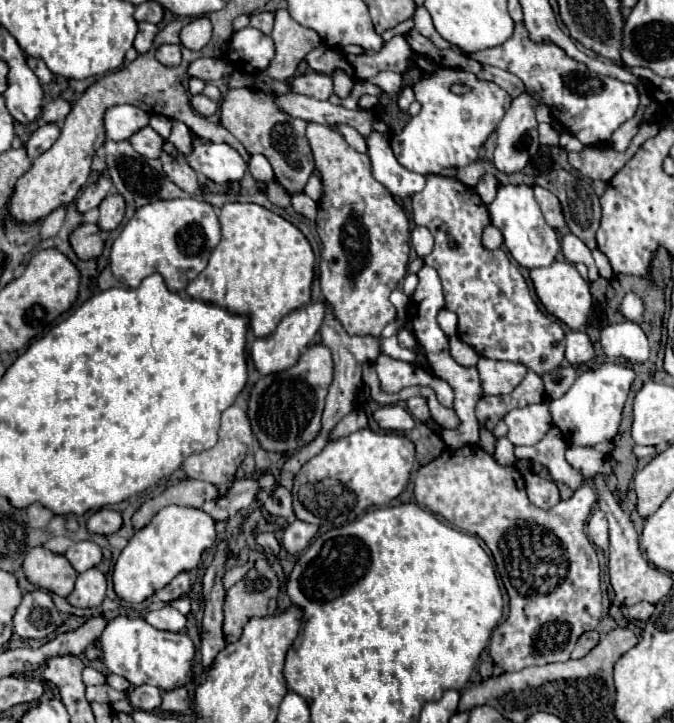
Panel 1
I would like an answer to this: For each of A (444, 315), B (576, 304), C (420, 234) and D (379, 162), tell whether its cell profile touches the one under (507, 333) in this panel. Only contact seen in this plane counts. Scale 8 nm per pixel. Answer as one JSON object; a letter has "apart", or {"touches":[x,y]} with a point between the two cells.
{"A":{"touches":[456,316]},"B":{"touches":[553,316]},"C":{"touches":[430,232]},"D":{"touches":[423,188]}}

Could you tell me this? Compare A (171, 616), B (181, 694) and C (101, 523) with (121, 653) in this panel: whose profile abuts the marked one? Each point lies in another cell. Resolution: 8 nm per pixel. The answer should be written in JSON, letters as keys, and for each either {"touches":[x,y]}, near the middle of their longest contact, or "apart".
{"A":{"touches":[159,628]},"B":{"touches":[175,686]},"C":"apart"}

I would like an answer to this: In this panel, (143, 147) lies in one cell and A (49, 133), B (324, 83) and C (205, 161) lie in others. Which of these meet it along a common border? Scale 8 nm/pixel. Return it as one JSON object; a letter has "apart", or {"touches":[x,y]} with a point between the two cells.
{"A":"apart","B":"apart","C":"apart"}

